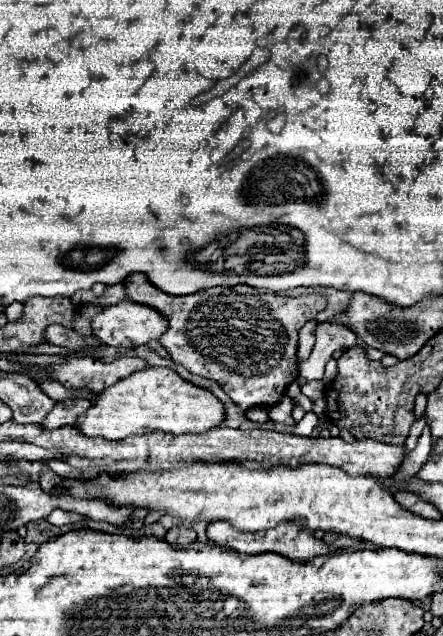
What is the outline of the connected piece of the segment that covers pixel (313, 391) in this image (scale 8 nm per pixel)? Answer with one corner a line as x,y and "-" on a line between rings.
308,381
306,385
302,385
302,393
304,393
308,399
316,401
316,399
322,397
322,393
324,393
324,383
322,383
322,381

